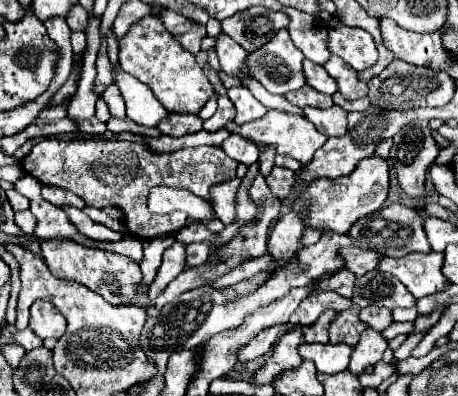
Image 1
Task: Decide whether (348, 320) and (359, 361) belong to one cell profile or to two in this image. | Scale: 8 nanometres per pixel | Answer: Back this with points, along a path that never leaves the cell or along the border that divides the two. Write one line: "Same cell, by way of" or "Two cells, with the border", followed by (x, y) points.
Two cells, with the border (353, 347), (360, 341), (360, 334), (365, 330), (366, 326)

